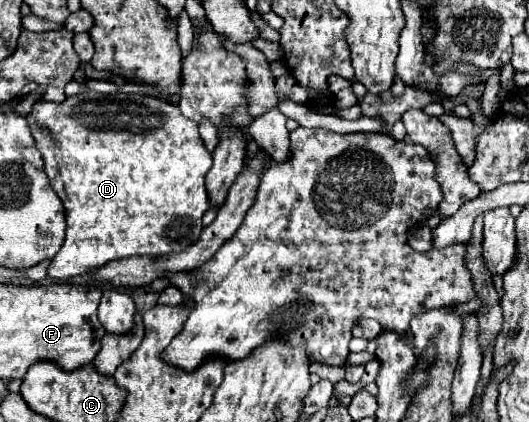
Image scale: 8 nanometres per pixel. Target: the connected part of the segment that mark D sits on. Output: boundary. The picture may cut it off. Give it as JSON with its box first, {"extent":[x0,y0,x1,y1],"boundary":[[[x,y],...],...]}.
{"extent":[26,91,212,279],"boundary":[[[80,91],[80,95],[66,97],[66,101],[62,101],[62,103],[50,103],[50,101],[36,103],[26,119],[28,119],[32,135],[36,139],[36,147],[42,153],[44,171],[50,179],[52,189],[58,193],[60,201],[64,203],[66,221],[68,221],[66,241],[48,265],[48,277],[64,279],[64,277],[82,275],[82,273],[88,273],[92,269],[98,269],[98,267],[106,265],[108,261],[124,259],[124,257],[132,257],[132,255],[156,255],[156,257],[160,257],[160,255],[166,255],[166,253],[172,253],[172,251],[182,251],[188,245],[198,241],[200,231],[202,231],[202,215],[208,209],[208,193],[206,193],[206,187],[204,187],[204,177],[206,177],[208,169],[212,167],[212,155],[202,145],[198,125],[194,121],[186,119],[180,113],[176,103],[170,103],[170,101],[162,103],[160,99],[146,97],[140,105],[136,105],[136,103],[130,101],[130,95],[124,95],[124,97],[120,97],[120,95],[108,95],[108,97],[100,95],[98,99],[82,99],[82,91]]]}

